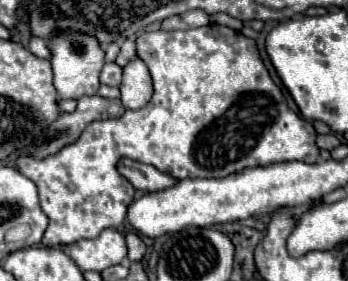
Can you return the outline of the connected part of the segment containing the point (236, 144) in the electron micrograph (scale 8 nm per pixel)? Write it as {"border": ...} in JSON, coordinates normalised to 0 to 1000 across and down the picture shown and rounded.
{"border":[[[598,85],[552,107],[448,107],[414,114],[391,135],[391,192],[425,235],[443,306],[443,335],[408,391],[368,391],[333,427],[276,427],[253,441],[218,505],[184,520],[149,555],[46,562],[46,605],[109,662],[115,733],[144,776],[132,833],[121,840],[126,875],[213,868],[236,847],[276,847],[293,819],[339,811],[356,790],[368,719],[385,705],[385,662],[339,619],[333,584],[351,562],[437,584],[506,641],[534,641],[540,626],[644,633],[701,598],[828,569],[902,584],[920,562],[897,434],[862,420],[828,384],[805,313],[753,228],[724,135],[632,85]]]}

